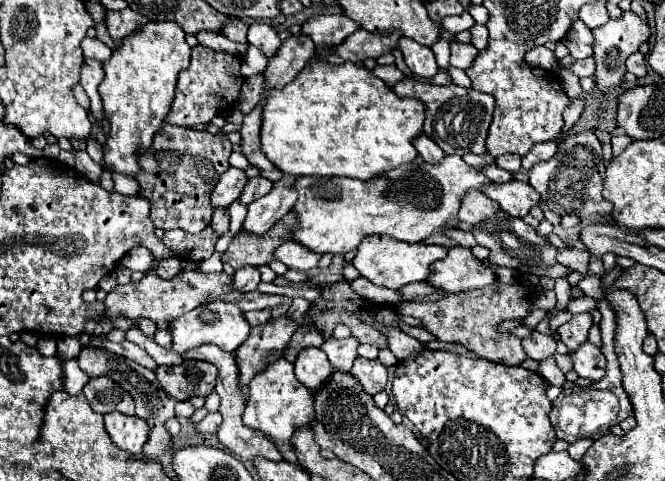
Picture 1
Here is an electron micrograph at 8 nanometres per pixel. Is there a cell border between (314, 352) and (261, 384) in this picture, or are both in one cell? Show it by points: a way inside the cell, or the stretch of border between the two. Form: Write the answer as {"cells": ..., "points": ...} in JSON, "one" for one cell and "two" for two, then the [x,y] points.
{"cells":"two","points":[[293,363],[296,377],[298,377],[298,379],[310,390],[311,394],[315,394]]}

